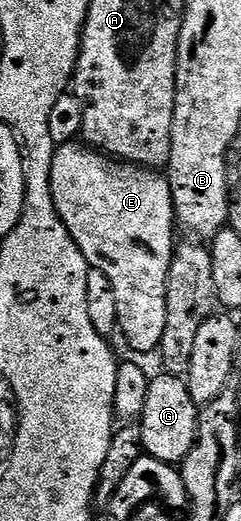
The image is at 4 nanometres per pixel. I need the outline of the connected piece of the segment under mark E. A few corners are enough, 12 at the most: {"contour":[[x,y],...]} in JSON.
{"contour":[[57,146],[54,205],[159,348],[178,220],[159,170]]}

